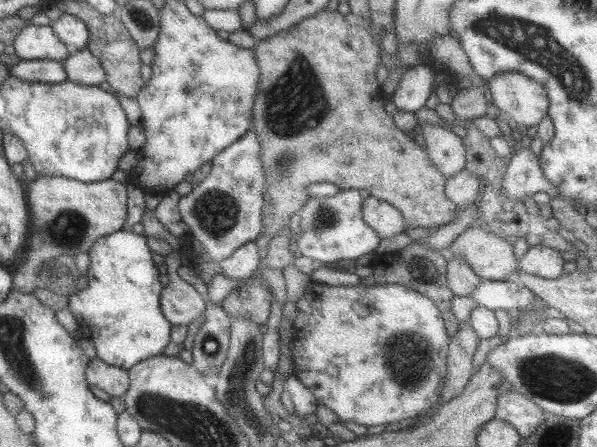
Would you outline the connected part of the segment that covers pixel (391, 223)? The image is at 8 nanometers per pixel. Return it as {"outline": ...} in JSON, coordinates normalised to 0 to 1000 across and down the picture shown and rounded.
{"outline":[[[621,436],[608,447],[606,481],[613,501],[633,521],[637,537],[657,532],[683,510],[673,479],[657,456]]]}

